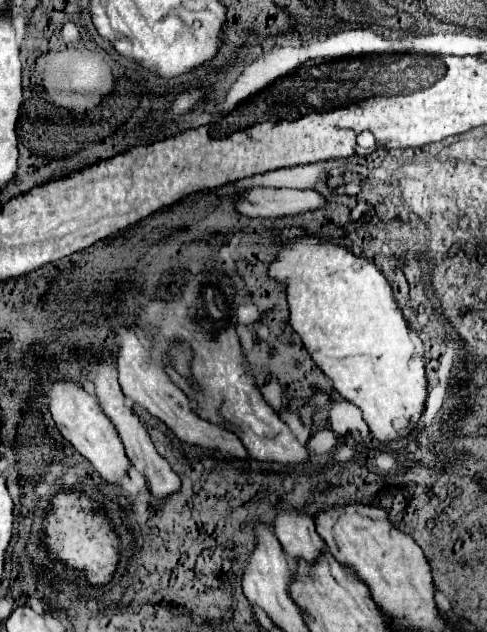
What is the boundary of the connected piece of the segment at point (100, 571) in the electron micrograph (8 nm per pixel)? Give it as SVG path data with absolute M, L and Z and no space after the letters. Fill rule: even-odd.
M60 492L52 500L52 510L46 514L46 548L52 558L62 560L74 570L82 570L88 578L88 584L108 584L112 572L118 564L118 536L114 534L108 518L100 512L100 506L94 504L86 494L76 492Z

